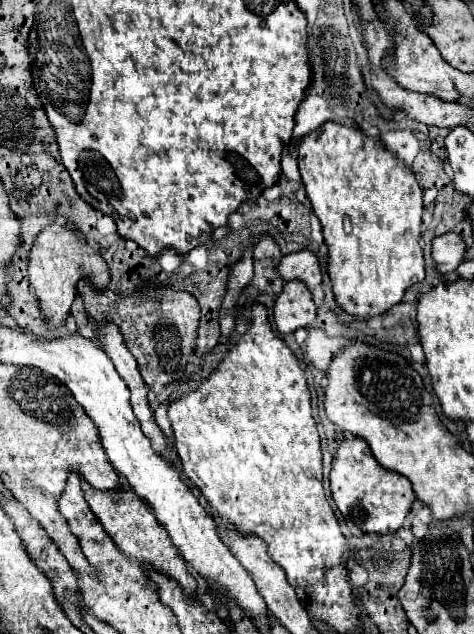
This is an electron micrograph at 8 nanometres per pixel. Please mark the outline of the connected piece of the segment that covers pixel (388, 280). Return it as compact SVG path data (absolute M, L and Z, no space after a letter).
M326 121L320 131L302 137L298 143L298 165L306 197L322 223L324 241L328 245L328 275L338 305L350 315L368 319L400 303L404 291L424 279L424 257L418 245L424 205L422 187L414 171L382 143L338 121Z

